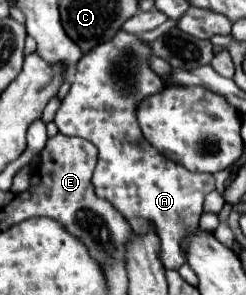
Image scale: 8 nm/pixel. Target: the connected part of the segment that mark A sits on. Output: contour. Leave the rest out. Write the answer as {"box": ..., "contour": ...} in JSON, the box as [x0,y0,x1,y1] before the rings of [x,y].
{"box":[55,31,215,271],"contour":[[[119,31],[111,41],[93,47],[93,51],[85,53],[79,59],[75,79],[55,115],[55,123],[63,135],[83,137],[99,149],[99,163],[93,173],[95,193],[107,199],[129,221],[129,225],[137,233],[147,231],[147,223],[153,221],[157,235],[161,237],[161,261],[167,269],[177,271],[181,265],[185,265],[185,255],[179,247],[179,241],[187,235],[187,231],[193,231],[199,225],[199,219],[203,215],[205,195],[215,189],[215,181],[213,181],[213,175],[209,173],[191,173],[179,163],[165,159],[141,135],[141,127],[137,123],[139,103],[145,101],[149,95],[161,93],[165,89],[165,83],[161,83],[161,77],[149,67],[151,57],[153,57],[151,45],[137,35],[129,35],[127,31]]]}

